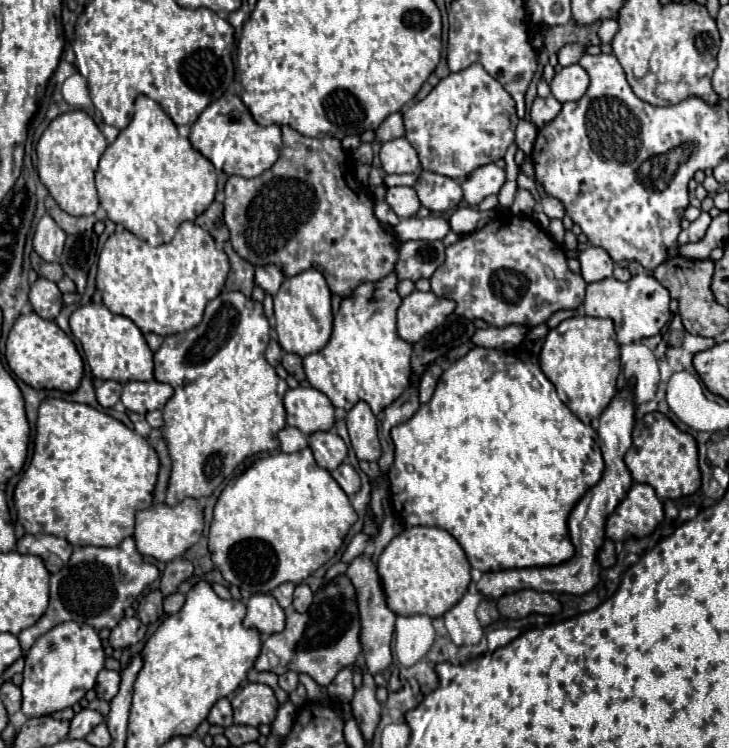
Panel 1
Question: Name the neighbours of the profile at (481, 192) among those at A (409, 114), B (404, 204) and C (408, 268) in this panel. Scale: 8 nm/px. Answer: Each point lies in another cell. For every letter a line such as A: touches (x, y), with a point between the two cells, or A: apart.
A: touches (480, 167)
B: apart
C: apart

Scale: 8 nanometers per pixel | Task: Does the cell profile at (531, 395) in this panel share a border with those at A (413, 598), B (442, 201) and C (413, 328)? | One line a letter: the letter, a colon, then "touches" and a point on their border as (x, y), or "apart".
A: touches (450, 535)
B: apart
C: apart

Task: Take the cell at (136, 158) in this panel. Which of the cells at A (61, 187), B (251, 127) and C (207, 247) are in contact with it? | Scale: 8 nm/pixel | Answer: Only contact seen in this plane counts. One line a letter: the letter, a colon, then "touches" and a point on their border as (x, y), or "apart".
A: touches (94, 178)
B: touches (201, 153)
C: touches (158, 244)

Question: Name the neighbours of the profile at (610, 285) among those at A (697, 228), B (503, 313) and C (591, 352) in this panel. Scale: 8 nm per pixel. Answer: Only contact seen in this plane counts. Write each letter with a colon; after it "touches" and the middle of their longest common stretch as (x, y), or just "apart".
A: apart
B: touches (584, 296)
C: touches (605, 317)

